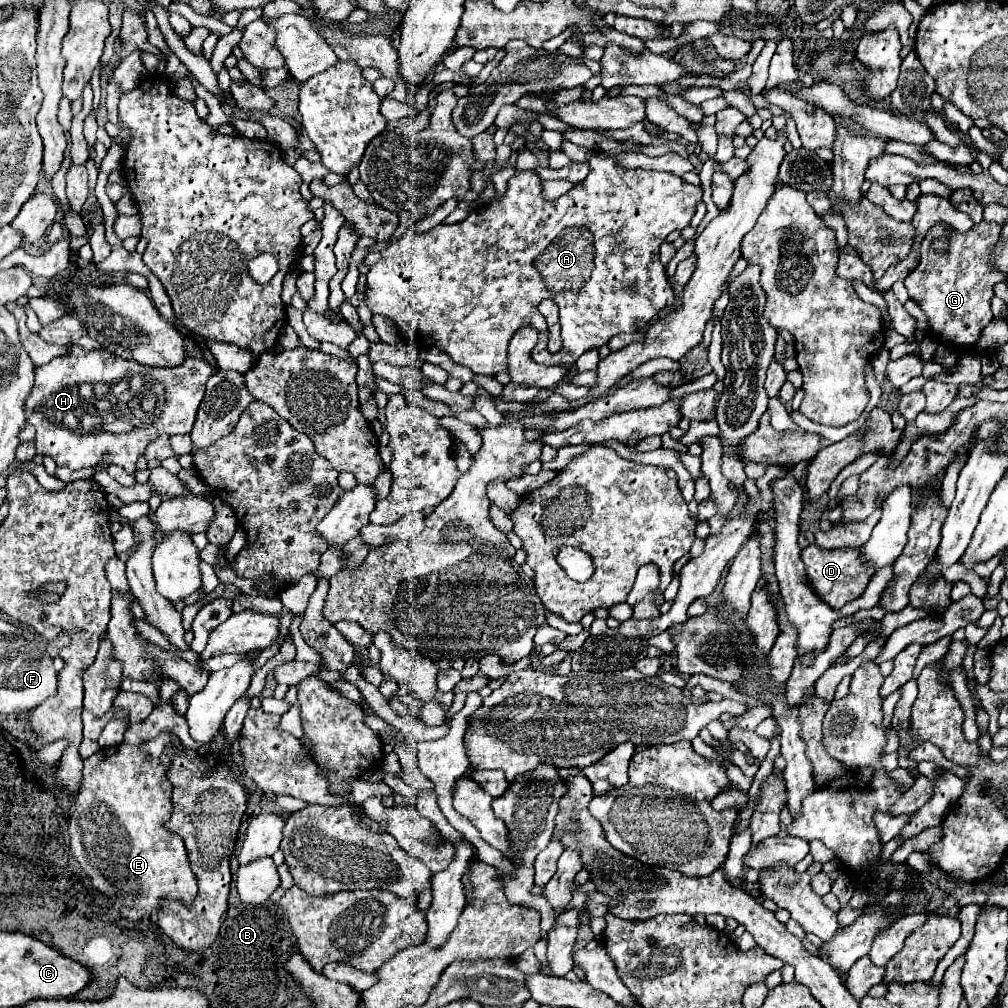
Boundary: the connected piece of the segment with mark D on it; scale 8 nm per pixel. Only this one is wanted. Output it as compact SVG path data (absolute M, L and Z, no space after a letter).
M810 544L808 548L804 548L802 552L802 560L806 564L806 572L810 578L812 588L816 590L816 594L830 606L834 606L834 610L842 608L846 602L856 600L868 586L868 582L872 580L874 574L870 574L870 570L866 570L866 566L862 566L862 562L858 562L858 550L860 548L840 548L840 550L820 550L818 544Z

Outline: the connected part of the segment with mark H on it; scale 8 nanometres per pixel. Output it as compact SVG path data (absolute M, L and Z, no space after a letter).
M80 346L68 348L68 356L58 356L36 368L36 382L26 400L26 416L36 428L34 442L38 454L50 456L58 466L68 466L70 470L94 468L98 462L106 460L108 464L118 464L128 472L136 472L138 456L154 438L162 434L188 434L192 430L206 392L206 382L218 372L218 368L204 358L188 358L174 368L150 368L134 360L118 358L108 350L86 352Z

